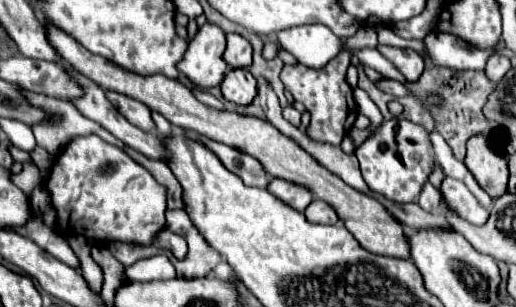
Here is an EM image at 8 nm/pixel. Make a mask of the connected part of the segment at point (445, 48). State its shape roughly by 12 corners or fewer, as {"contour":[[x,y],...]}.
{"contour":[[448,33],[424,39],[424,61],[448,69],[484,69],[494,49],[476,51]]}

